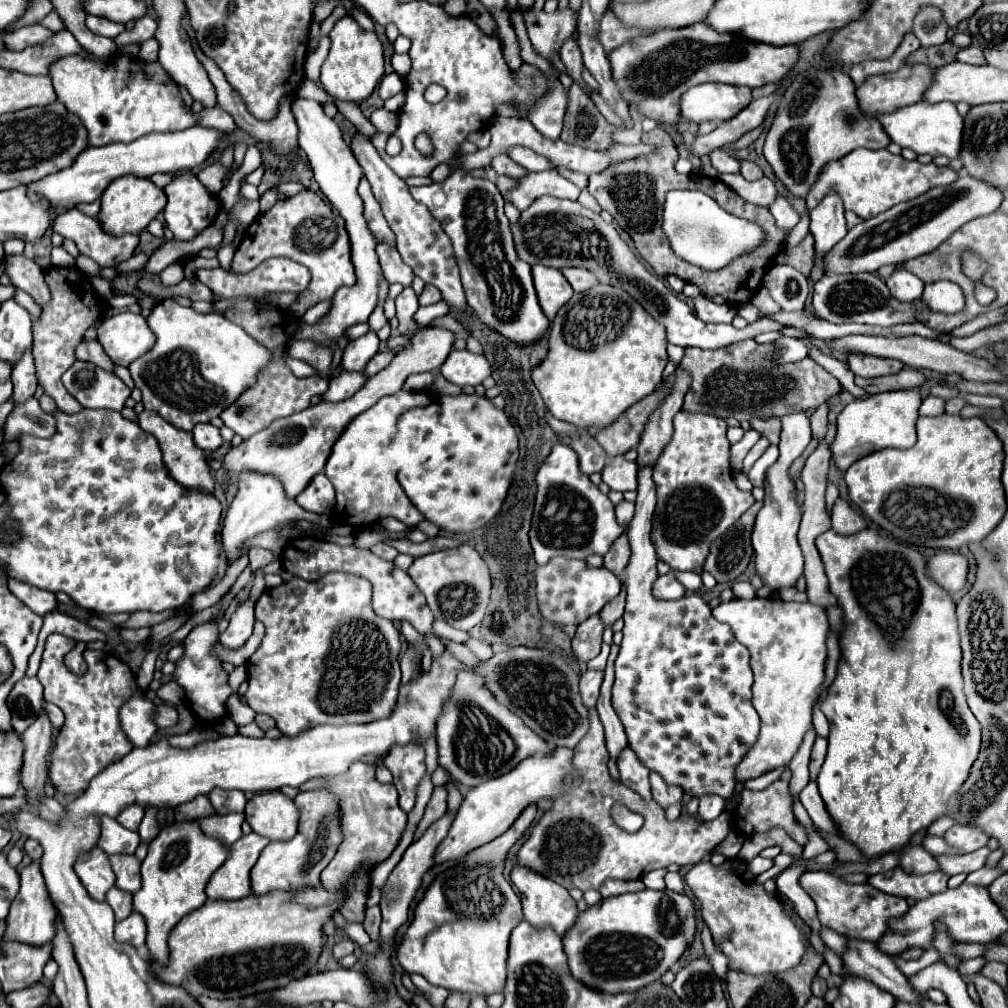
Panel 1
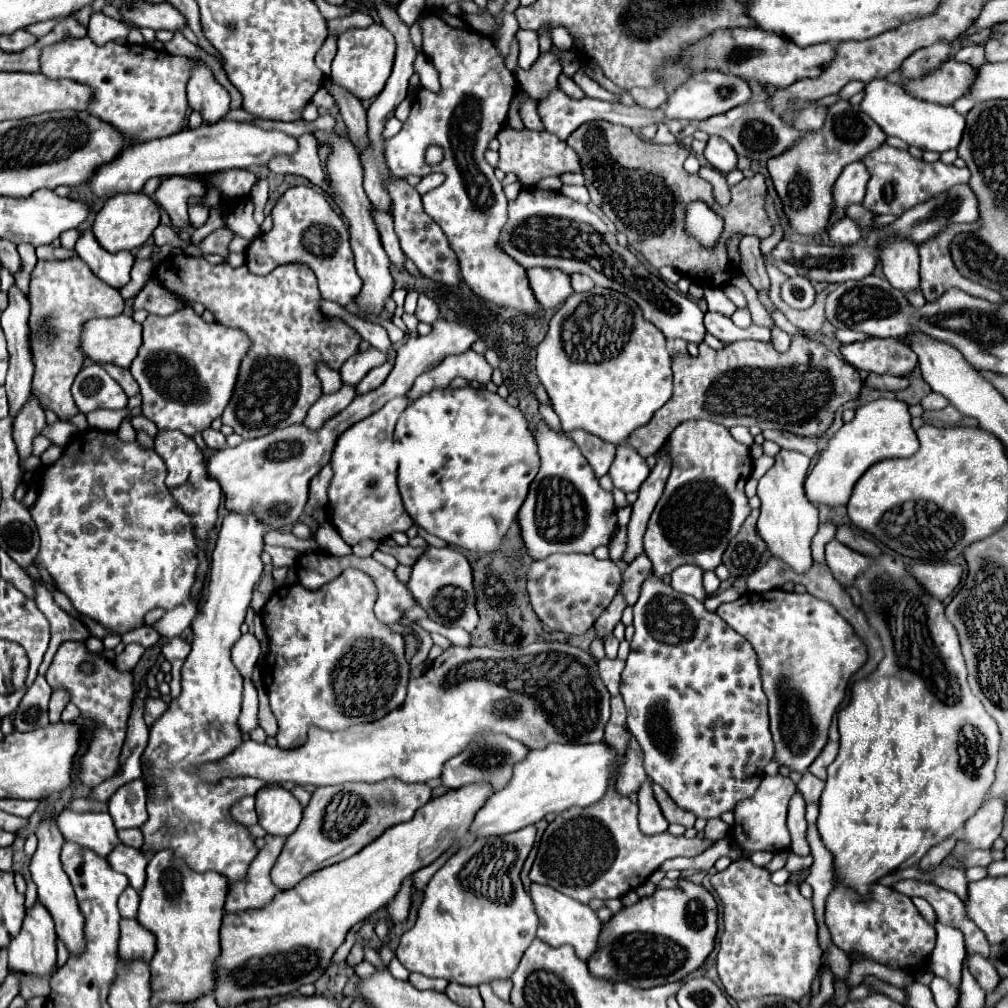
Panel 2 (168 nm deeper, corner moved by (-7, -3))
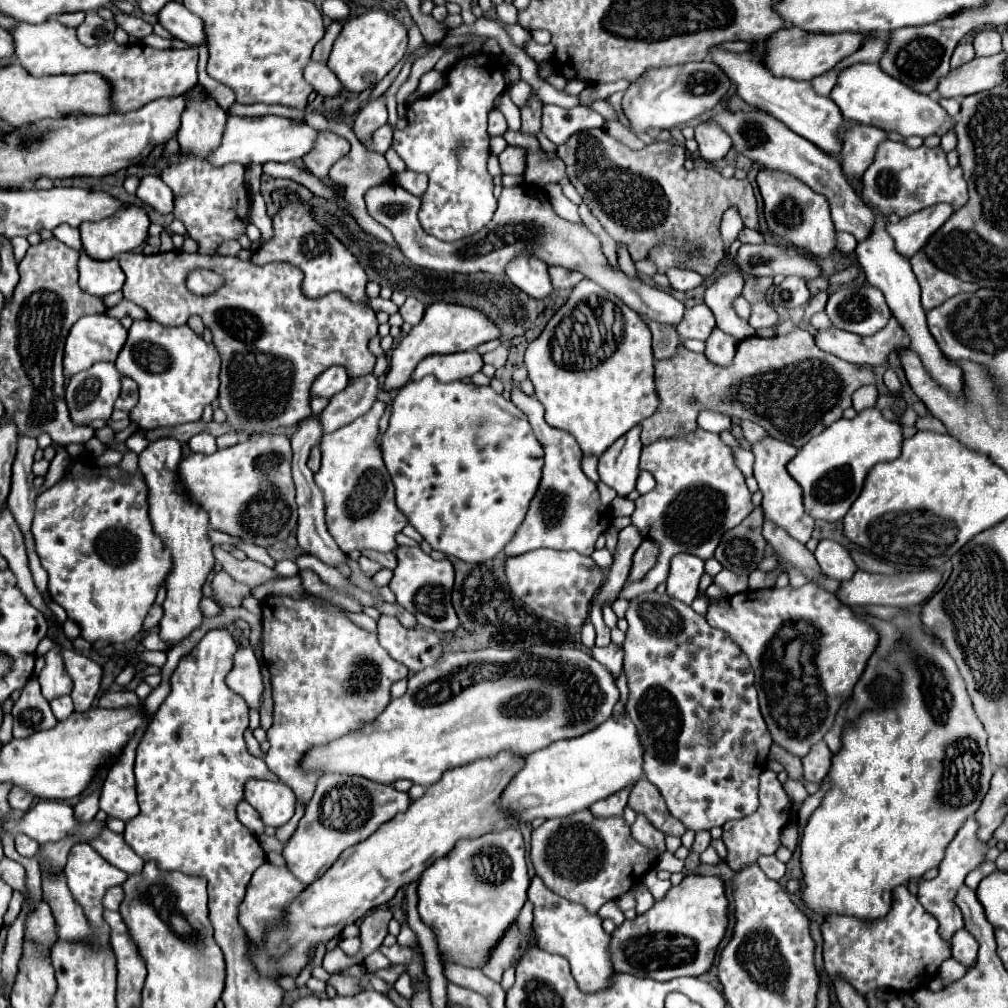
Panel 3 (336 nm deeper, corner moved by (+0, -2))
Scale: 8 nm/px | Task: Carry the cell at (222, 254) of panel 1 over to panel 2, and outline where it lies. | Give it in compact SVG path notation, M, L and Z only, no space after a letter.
M159 224L153 232L153 238L155 238L155 244L157 246L163 246L163 244L171 244L173 247L184 248L191 244L191 240L182 240L179 238L179 234L171 228L171 226L163 226Z

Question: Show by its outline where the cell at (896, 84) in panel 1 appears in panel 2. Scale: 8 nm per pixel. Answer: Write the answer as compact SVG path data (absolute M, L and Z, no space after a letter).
M951 58L941 68L925 74L923 78L903 80L901 86L915 98L937 104L953 104L967 92L973 80L973 72L973 66L961 64Z

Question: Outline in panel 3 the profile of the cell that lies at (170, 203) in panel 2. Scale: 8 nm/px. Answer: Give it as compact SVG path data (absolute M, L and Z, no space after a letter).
M146 175L140 179L140 185L136 189L138 199L142 199L144 203L152 205L156 211L160 213L170 213L174 207L172 201L172 191L170 187L158 177L158 175Z

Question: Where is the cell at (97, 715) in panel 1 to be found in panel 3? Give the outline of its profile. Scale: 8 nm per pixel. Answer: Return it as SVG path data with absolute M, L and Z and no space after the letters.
M64 649L62 651L64 657L64 665L68 675L74 681L74 689L72 689L72 701L76 711L86 711L92 707L96 693L100 689L100 679L102 679L102 667L98 663L94 663L92 659L88 659L82 653Z

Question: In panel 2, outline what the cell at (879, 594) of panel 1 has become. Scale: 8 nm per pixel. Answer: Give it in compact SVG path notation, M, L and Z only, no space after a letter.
M831 540L825 546L825 558L827 558L829 570L833 572L833 578L841 586L855 586L859 590L859 594L863 598L861 610L865 612L869 626L875 628L875 632L879 634L881 644L883 644L883 654L885 654L883 660L879 662L879 666L867 678L853 684L849 704L845 708L841 708L841 712L839 712L839 722L837 722L839 736L841 736L839 738L839 754L837 754L835 762L829 766L829 778L825 782L825 790L823 790L821 804L819 804L819 818L817 818L819 834L835 858L835 880L837 880L837 884L847 884L847 886L855 888L859 894L865 894L869 890L869 886L875 884L875 880L879 880L881 876L895 872L899 868L907 868L901 864L905 860L909 860L913 854L915 854L915 864L917 864L931 846L939 844L947 836L961 830L963 824L979 810L979 806L985 800L989 786L995 780L999 730L997 730L995 720L985 712L983 704L977 700L977 696L973 696L973 692L967 684L967 666L965 666L965 660L961 654L959 636L957 636L957 630L953 628L953 624L949 624L949 618L945 616L945 604L941 600L937 600L935 596L929 596L929 592L925 592L925 588L921 588L921 584L917 584L917 580L909 572L909 566L903 560L893 558L889 554L865 556L861 552L849 550L849 546L841 544L839 540Z

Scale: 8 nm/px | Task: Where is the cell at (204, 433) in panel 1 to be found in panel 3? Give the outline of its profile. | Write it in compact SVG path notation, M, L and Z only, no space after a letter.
M198 433L188 441L188 447L192 449L192 453L202 453L202 455L212 455L218 447L216 447L216 439L210 433Z

